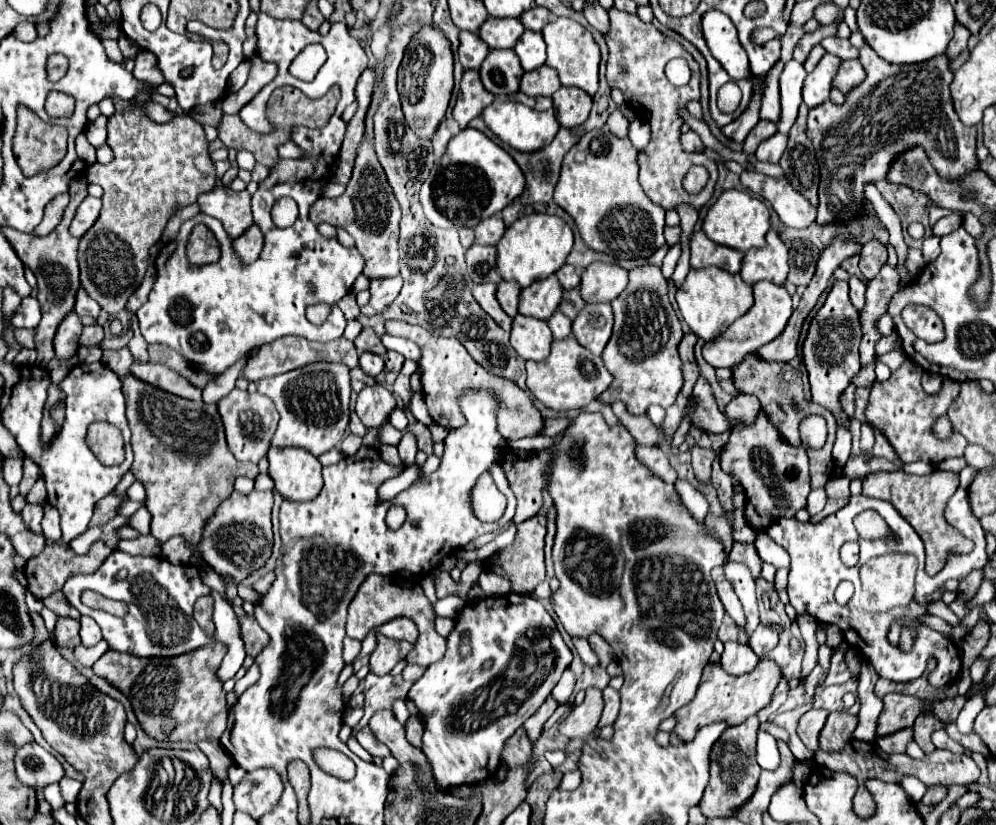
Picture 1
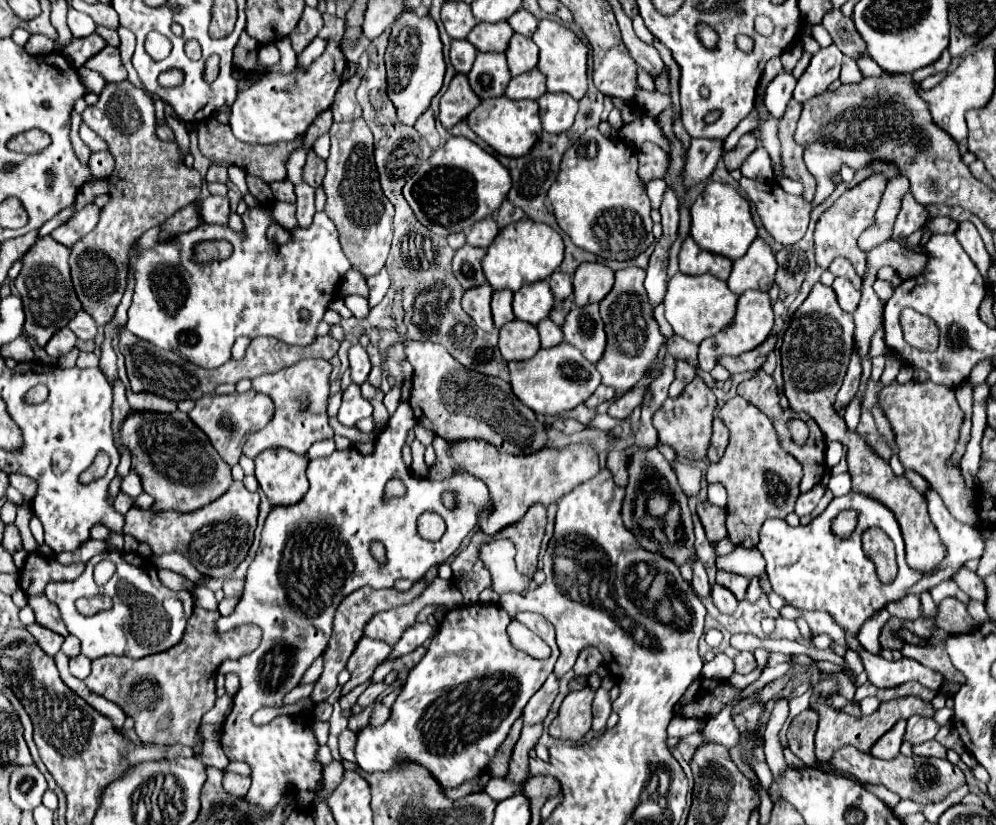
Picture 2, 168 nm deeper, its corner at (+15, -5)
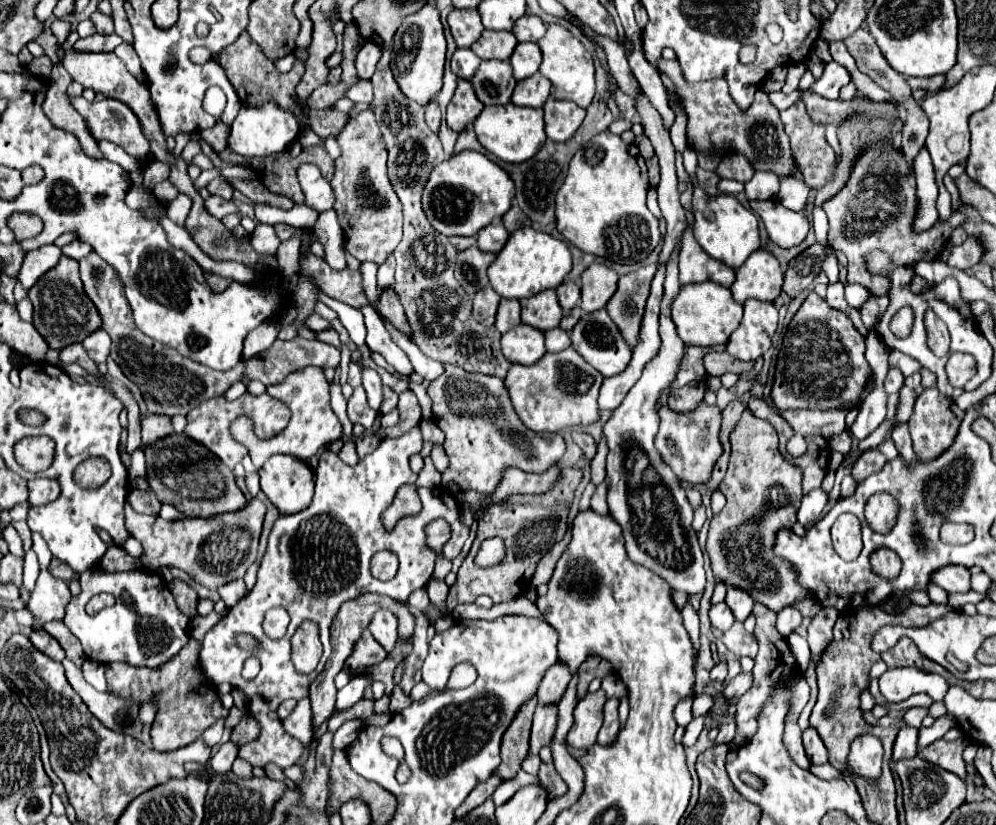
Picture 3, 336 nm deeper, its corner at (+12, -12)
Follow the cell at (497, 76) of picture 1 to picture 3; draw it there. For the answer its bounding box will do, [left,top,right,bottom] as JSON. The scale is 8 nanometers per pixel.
[470,61,516,105]

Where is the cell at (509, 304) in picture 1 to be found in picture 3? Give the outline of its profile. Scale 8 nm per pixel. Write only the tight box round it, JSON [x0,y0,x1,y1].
[494,299,520,333]

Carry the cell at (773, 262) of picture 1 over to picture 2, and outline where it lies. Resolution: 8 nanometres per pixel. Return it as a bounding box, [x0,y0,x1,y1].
[727,238,777,296]

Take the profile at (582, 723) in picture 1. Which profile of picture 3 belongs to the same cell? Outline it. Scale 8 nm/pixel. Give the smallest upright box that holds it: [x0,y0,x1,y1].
[568,689,606,749]

